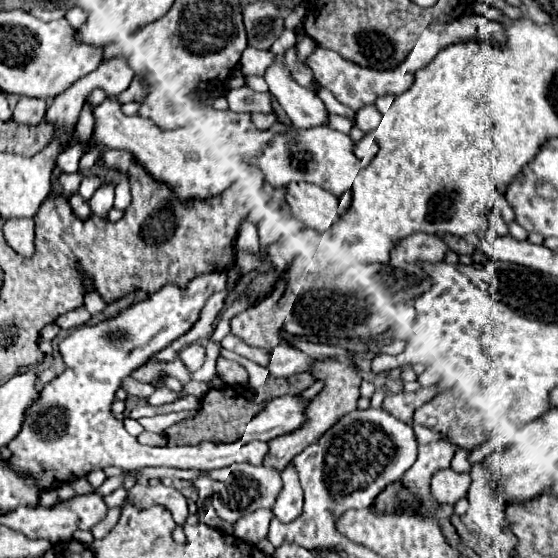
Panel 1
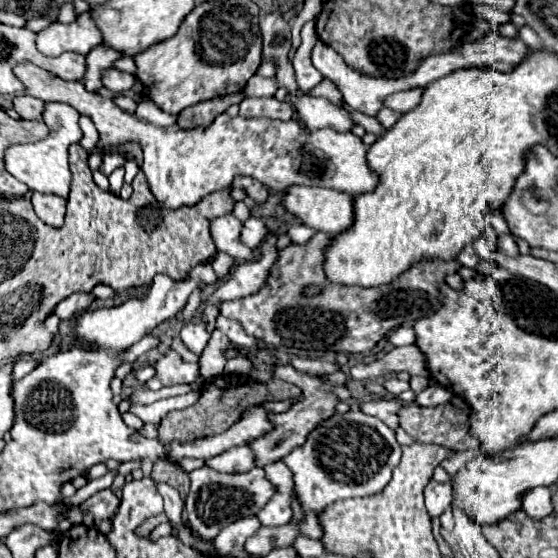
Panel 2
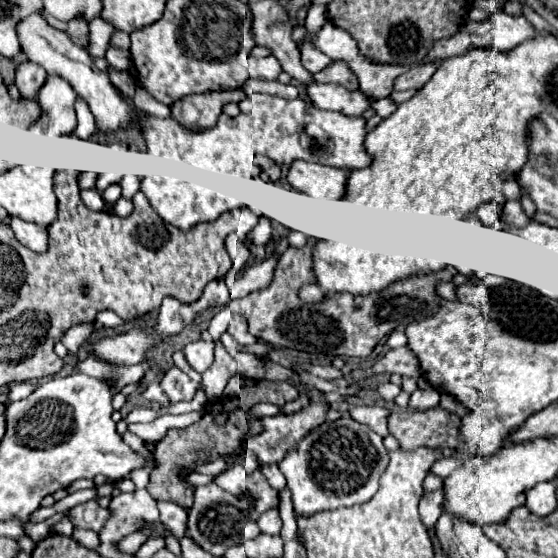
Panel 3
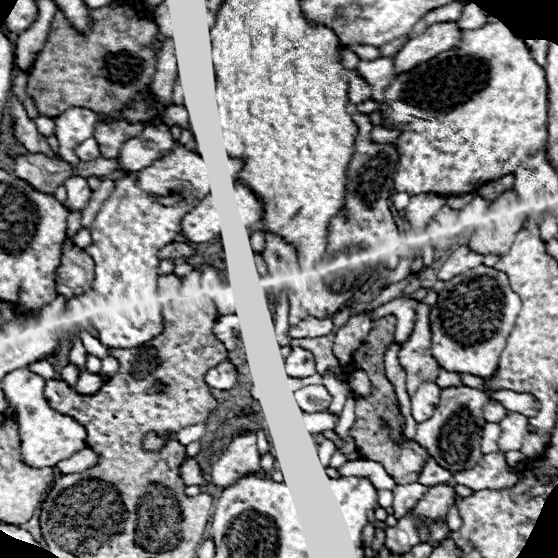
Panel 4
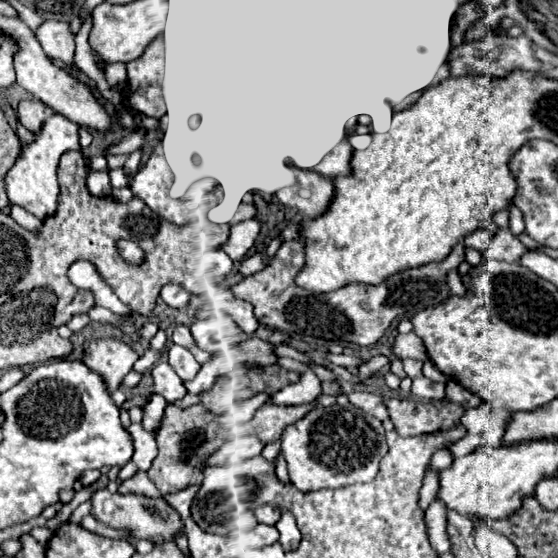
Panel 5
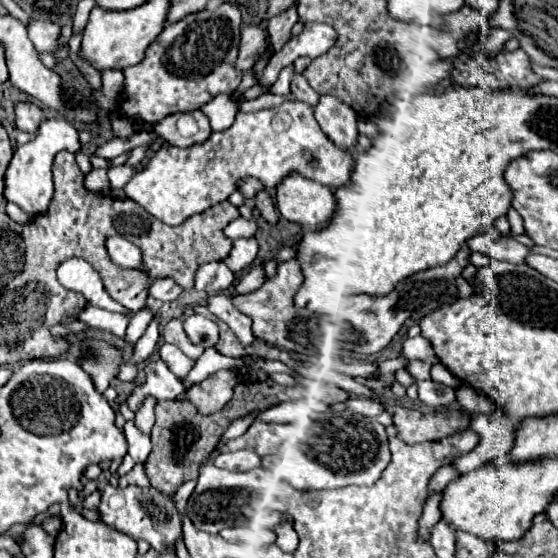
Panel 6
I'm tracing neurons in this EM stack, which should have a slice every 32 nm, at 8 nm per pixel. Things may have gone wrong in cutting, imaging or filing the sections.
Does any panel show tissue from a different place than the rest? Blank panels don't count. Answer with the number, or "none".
none

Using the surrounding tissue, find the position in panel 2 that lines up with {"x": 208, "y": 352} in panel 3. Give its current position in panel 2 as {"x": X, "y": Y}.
{"x": 204, "y": 332}

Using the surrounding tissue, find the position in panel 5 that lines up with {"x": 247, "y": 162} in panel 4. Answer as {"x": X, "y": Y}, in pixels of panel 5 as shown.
{"x": 358, "y": 179}

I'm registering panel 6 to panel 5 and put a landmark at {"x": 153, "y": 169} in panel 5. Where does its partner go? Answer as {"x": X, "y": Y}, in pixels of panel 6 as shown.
{"x": 151, "y": 170}

